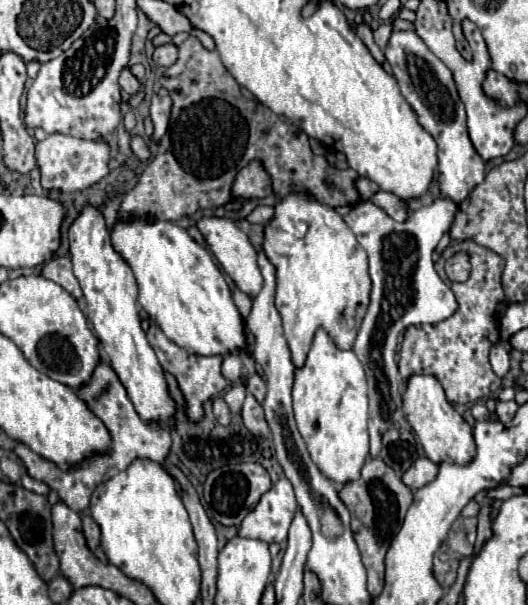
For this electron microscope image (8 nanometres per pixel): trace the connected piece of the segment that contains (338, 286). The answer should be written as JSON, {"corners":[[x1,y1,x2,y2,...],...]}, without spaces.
{"corners":[[304,191,288,193,284,199,280,199,280,203,274,205,274,217,264,225,262,251,276,267,276,309,282,315,284,335,292,351,294,367,304,365,314,331,318,327,326,329,340,349,350,349,370,303,370,275,366,251,360,247,350,227,344,223,344,217,338,215,334,207,310,201]]}

